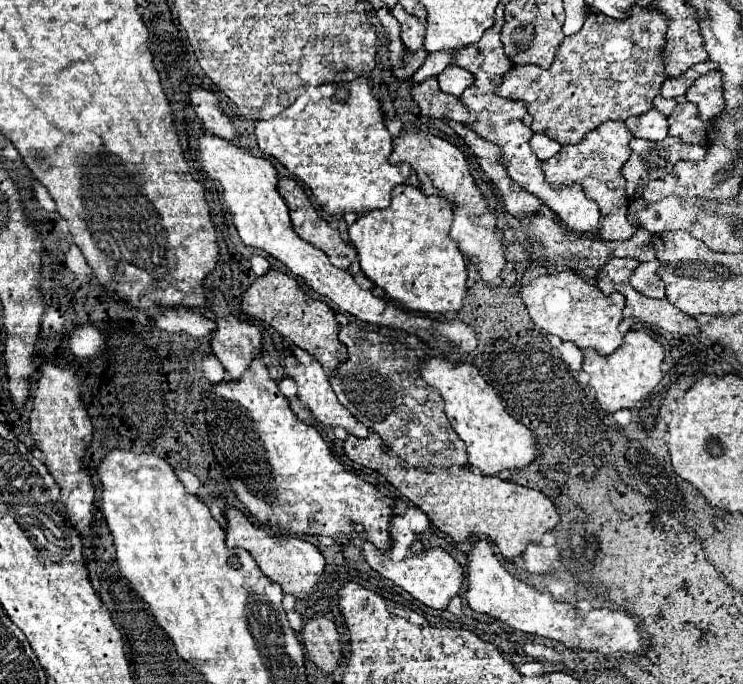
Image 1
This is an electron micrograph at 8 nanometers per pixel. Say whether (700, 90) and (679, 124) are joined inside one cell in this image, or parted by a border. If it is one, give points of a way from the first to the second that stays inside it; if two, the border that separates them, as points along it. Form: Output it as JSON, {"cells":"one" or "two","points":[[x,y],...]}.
{"cells":"two","points":[[687,101],[695,104],[695,107],[698,109],[699,119],[704,122],[713,120],[721,115]]}

